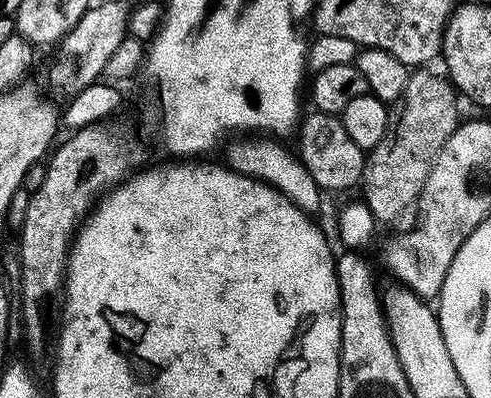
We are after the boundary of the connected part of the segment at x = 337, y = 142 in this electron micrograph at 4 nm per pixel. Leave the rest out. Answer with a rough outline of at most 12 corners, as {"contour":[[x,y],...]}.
{"contour":[[306,113],[295,153],[323,192],[349,190],[366,151],[335,114]]}

